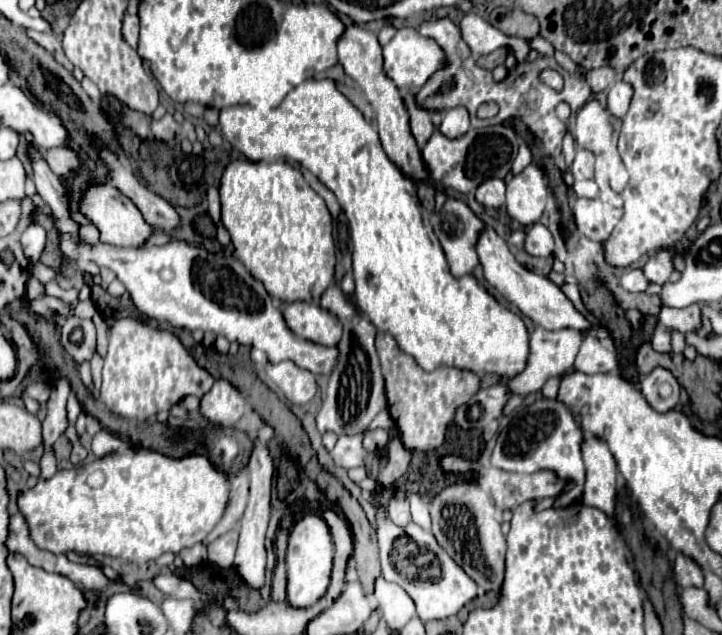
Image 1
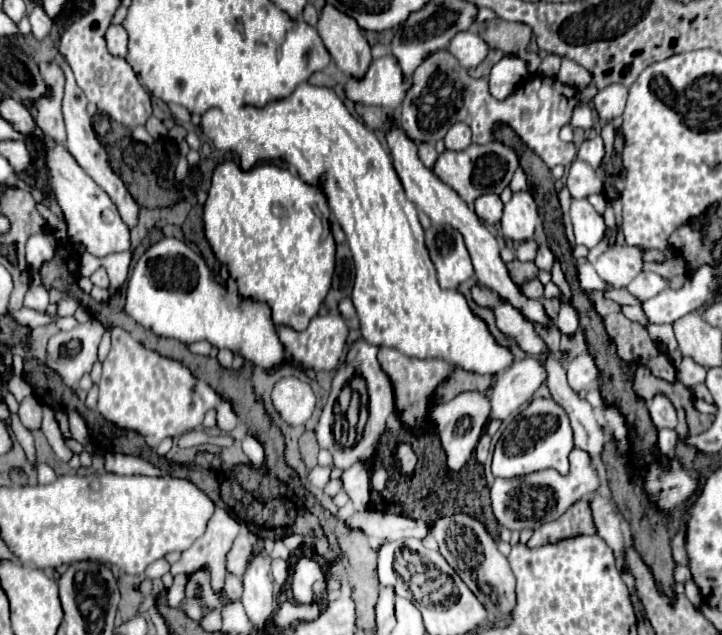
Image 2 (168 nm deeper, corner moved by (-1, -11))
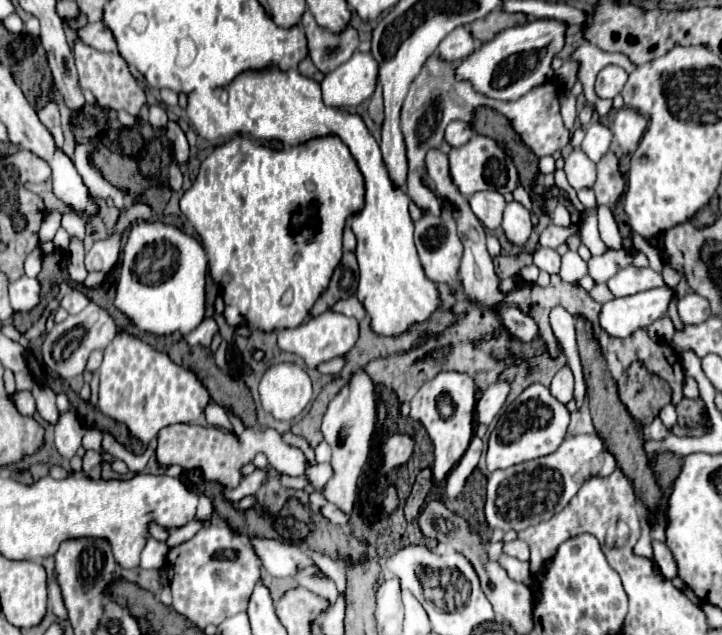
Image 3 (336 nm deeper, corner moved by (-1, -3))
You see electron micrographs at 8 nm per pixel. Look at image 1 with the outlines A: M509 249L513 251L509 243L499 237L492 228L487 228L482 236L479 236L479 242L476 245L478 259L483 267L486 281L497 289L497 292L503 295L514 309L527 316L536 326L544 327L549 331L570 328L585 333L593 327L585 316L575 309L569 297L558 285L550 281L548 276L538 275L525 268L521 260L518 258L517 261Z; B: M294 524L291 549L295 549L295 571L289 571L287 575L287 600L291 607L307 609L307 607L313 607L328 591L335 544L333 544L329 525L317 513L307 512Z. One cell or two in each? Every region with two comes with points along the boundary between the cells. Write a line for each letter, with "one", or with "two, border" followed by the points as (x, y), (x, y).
A: one
B: one

